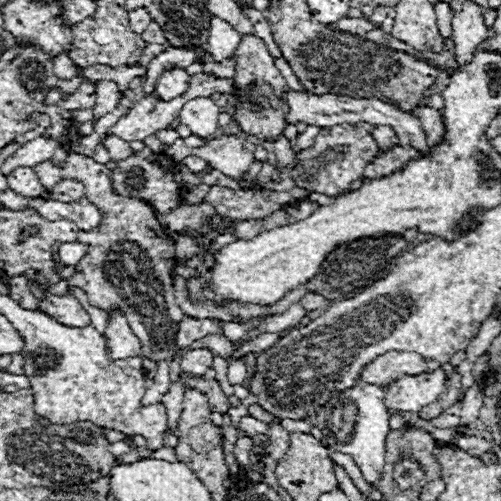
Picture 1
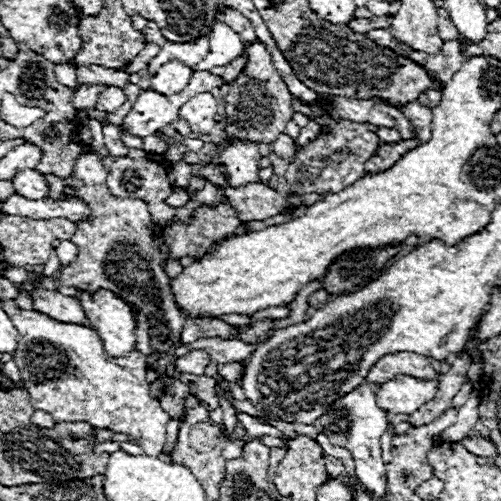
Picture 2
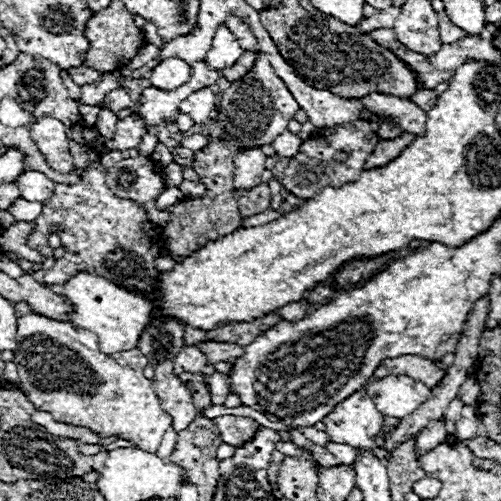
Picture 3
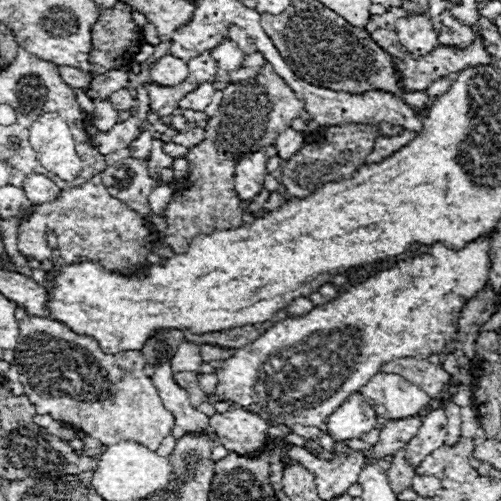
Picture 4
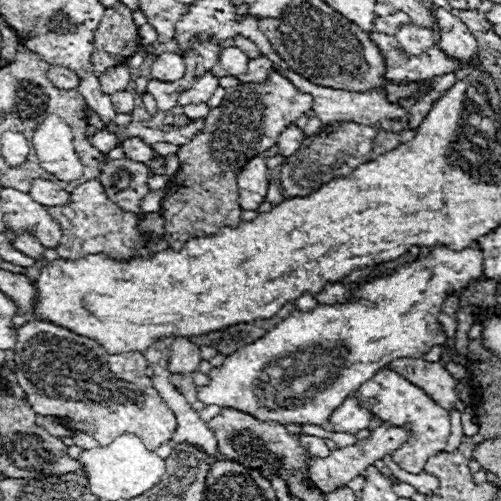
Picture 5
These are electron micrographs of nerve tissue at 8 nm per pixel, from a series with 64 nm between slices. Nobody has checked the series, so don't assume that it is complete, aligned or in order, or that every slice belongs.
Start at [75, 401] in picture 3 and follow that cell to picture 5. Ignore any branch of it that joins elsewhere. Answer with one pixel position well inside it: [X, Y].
[108, 396]

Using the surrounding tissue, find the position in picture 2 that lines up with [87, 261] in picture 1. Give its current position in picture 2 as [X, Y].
[87, 261]

